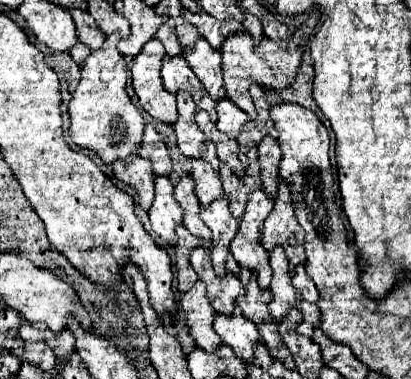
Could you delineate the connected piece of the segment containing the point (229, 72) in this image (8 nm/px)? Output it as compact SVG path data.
M245 31L227 35L223 45L221 45L223 79L225 79L227 97L253 119L255 117L255 107L253 107L253 101L247 93L249 85L251 83L261 83L269 89L283 89L283 87L291 85L293 77L297 75L297 69L301 65L301 55L303 55L303 45L299 43L299 33L297 33L297 37L293 35L293 37L289 37L285 41L277 41L277 43L263 37L263 41L259 45L255 45L253 39L249 37L249 33L245 33Z

